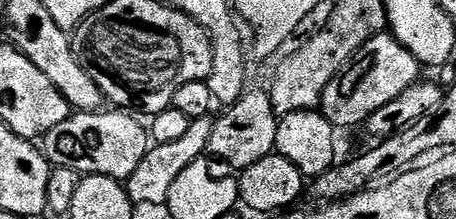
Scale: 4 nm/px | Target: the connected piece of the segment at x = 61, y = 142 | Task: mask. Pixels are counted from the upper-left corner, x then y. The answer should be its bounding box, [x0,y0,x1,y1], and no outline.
[41,108,149,180]

